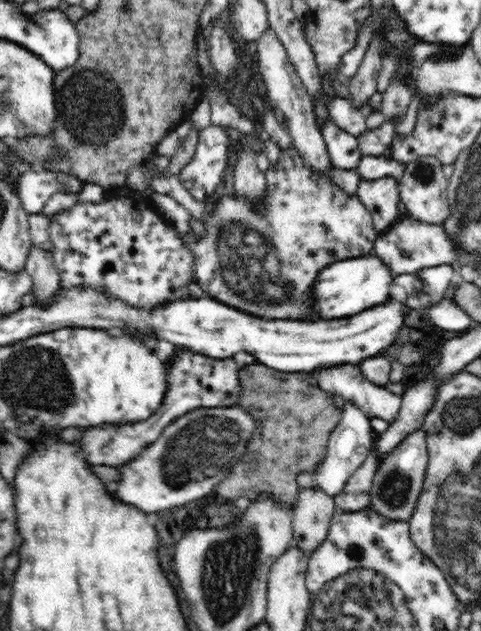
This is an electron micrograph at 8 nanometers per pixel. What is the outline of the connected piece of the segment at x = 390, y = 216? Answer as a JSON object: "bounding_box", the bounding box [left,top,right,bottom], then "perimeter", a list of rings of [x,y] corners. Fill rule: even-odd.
{"bounding_box":[356,178,400,235],"perimeter":[[[394,178],[360,179],[356,194],[371,213],[377,235],[398,219],[400,194],[398,181]]]}

